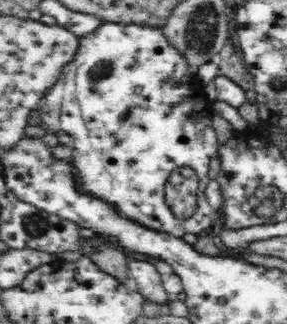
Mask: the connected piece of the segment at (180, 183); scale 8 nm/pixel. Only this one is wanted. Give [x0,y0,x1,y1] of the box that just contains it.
[165,166,199,217]

